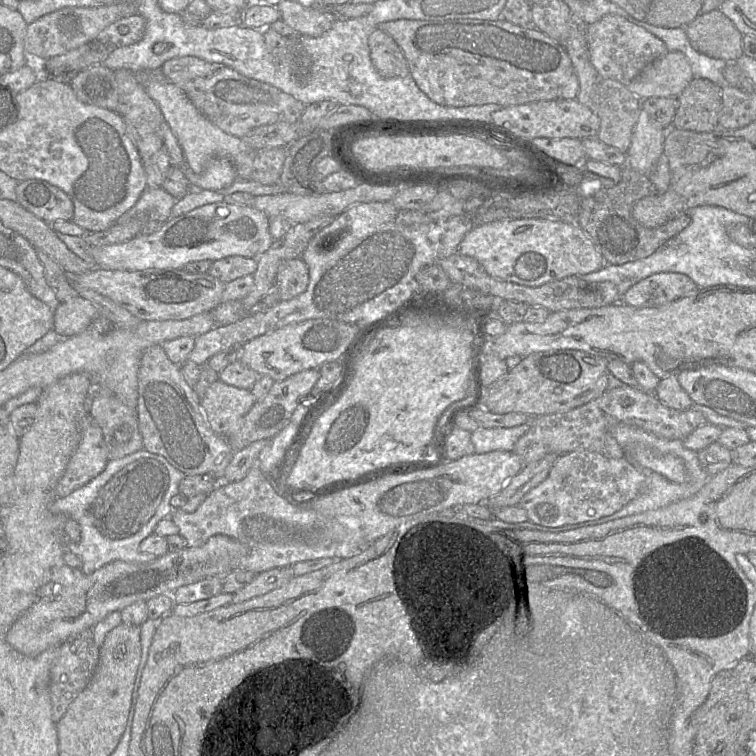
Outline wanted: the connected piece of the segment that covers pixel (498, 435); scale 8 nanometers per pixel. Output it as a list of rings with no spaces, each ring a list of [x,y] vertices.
[[[531,419],[511,428],[478,427],[471,434],[475,453],[484,454],[492,451],[513,451],[515,443],[528,431],[530,426]]]

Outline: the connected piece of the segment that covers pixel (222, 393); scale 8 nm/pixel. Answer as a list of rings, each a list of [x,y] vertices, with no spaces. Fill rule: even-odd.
[[[218,379],[199,401],[212,430],[227,437],[236,430],[236,424],[251,409],[255,398],[250,390],[225,384]]]

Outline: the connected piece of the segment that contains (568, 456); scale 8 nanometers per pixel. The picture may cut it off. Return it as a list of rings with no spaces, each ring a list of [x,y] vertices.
[[[588,450],[572,451],[559,456],[554,461],[546,479],[529,490],[517,505],[526,511],[530,522],[542,527],[559,528],[598,523],[596,521],[613,515],[644,491],[646,479],[646,471],[638,469],[625,457],[606,457]]]

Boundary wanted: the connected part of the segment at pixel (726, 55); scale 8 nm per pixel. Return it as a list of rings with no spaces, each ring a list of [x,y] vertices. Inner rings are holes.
[[[719,8],[700,13],[685,30],[693,49],[708,57],[735,62],[744,54],[743,34]]]

